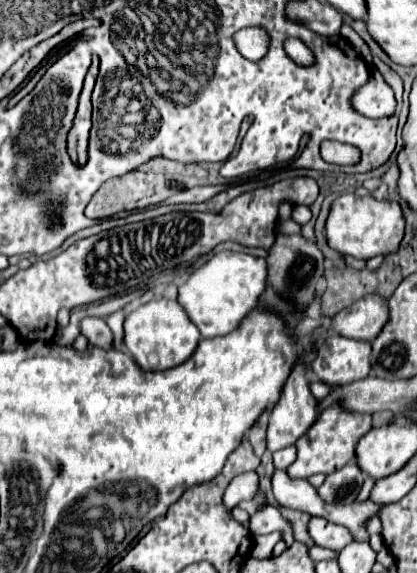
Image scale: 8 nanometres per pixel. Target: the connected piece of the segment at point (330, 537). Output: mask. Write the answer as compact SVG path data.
M312 517L308 521L308 535L318 547L326 547L332 551L340 551L352 541L352 535L346 527L334 525L322 517Z

